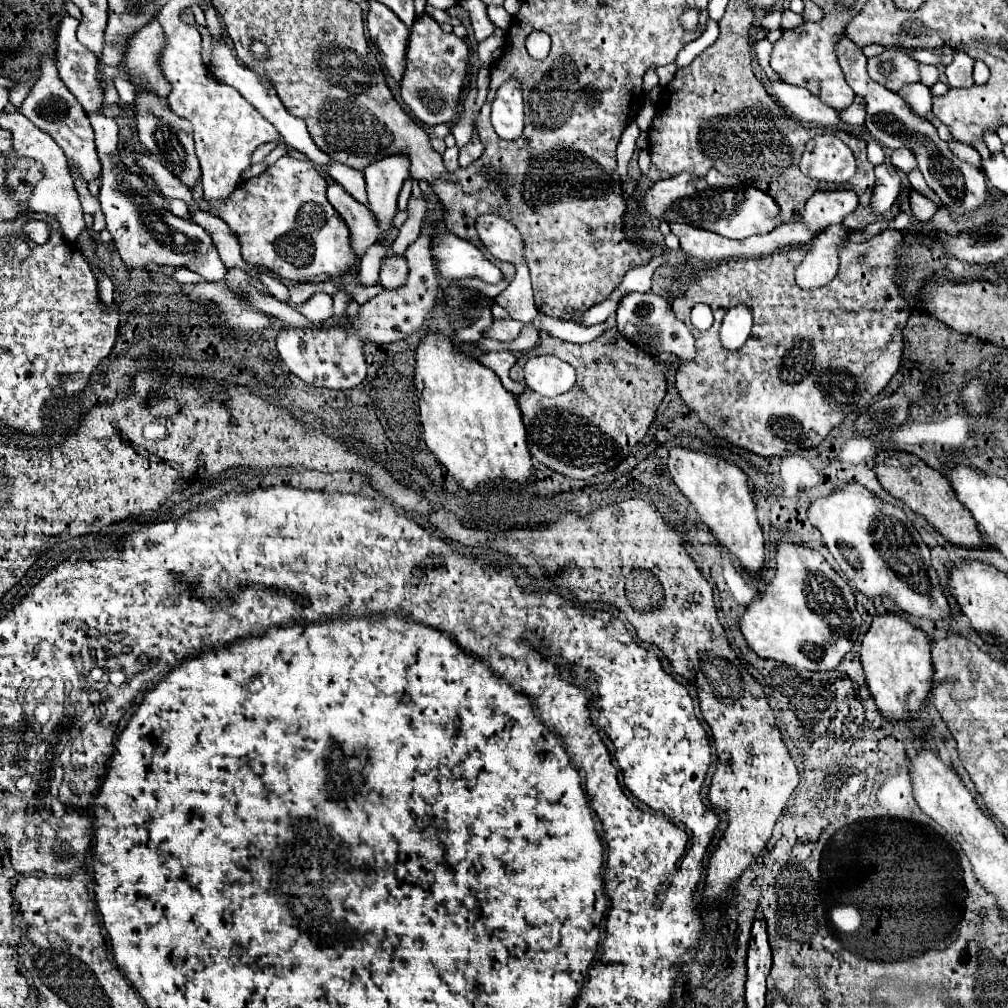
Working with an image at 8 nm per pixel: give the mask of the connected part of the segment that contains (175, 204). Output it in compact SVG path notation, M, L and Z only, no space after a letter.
M170 200L170 202L168 202L168 208L170 208L172 214L176 214L176 216L180 216L180 218L188 218L188 220L192 218L188 206L186 206L184 202L180 202L180 200Z

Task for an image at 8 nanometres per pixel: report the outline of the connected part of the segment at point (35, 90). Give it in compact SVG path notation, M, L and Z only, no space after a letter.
M44 58L42 60L42 76L30 88L30 94L22 102L20 110L22 110L22 114L26 114L28 120L32 120L40 130L48 132L56 140L56 144L64 150L66 158L76 162L80 178L84 178L86 182L90 182L92 178L100 180L100 160L98 160L98 154L96 154L96 148L94 148L92 126L88 122L86 112L76 102L74 94L70 94L70 90L66 90L64 82L58 78L54 58Z

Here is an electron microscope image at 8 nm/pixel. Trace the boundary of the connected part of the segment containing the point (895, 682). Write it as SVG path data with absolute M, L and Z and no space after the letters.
M886 612L884 616L876 614L872 618L870 630L864 636L862 642L862 650L860 650L860 658L862 658L862 666L866 672L866 682L868 688L876 700L876 706L880 708L880 712L884 716L890 718L908 718L908 716L916 716L918 710L924 706L924 702L928 700L928 694L932 690L932 660L930 660L930 638L924 634L924 630L916 628L914 624L910 624L908 620L904 620L898 614Z

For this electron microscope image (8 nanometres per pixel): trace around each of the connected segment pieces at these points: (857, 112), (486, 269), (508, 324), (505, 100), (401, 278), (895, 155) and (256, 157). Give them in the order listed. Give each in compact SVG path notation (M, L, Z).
M856 96L854 102L846 110L840 112L840 118L850 126L864 124L864 116L866 116L866 106L864 106L864 102L860 102L860 96Z
M434 230L432 258L442 278L462 280L462 278L480 278L488 284L498 284L502 272L484 258L480 248L460 240L448 230Z
M502 318L502 320L492 320L492 326L486 328L482 332L484 338L492 338L492 340L498 340L500 342L508 342L508 340L514 340L520 336L524 324L512 318Z
M506 80L492 102L491 123L496 134L504 140L516 140L524 130L522 88L516 80Z
M390 254L390 256L386 256L382 260L382 266L380 266L380 284L386 290L394 290L394 288L402 286L402 282L406 282L406 272L408 272L406 258L398 256L398 254Z
M908 148L892 150L892 154L890 154L890 162L892 162L898 170L902 170L902 172L910 172L910 170L916 168L914 154L912 154L912 150L908 150Z
M274 140L274 142L268 142L268 144L262 144L262 146L258 146L256 150L254 150L254 154L252 154L252 162L264 162L264 158L276 148L276 144L278 144L278 140Z

